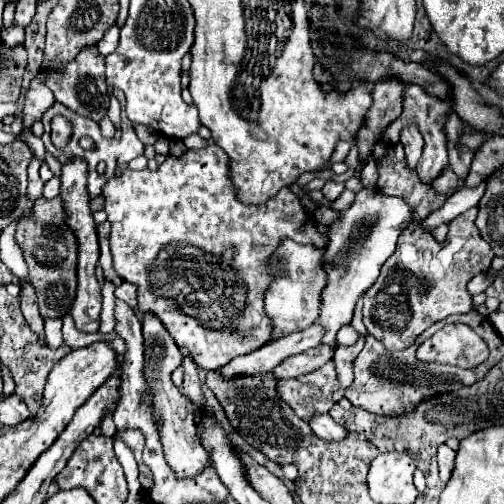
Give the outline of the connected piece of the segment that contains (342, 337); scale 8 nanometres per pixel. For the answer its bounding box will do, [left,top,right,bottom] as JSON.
[336,325,358,345]

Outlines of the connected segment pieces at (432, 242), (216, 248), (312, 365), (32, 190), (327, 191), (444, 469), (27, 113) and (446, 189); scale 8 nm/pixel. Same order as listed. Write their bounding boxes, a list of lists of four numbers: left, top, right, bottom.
[[364,207,494,351],[102,145,324,369],[272,345,336,379],[28,157,44,201],[322,181,344,202],[438,445,456,483],[22,79,54,127],[430,167,464,197]]

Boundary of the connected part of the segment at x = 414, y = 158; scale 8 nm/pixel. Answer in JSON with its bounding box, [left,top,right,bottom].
[400,127,424,169]

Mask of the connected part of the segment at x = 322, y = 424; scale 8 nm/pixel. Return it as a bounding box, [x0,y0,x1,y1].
[310,413,348,441]

